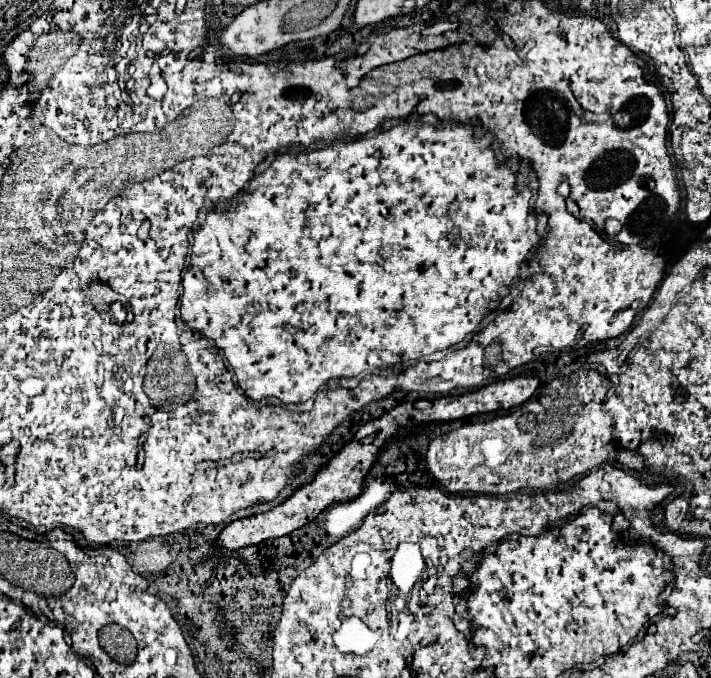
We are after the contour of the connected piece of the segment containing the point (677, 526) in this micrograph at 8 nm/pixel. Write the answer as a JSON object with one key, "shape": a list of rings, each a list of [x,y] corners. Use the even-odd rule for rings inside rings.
{"shape":[[[684,496],[674,498],[674,500],[664,508],[666,528],[668,528],[668,530],[672,530],[672,532],[682,532],[684,512],[686,512],[686,500],[684,500]]]}

